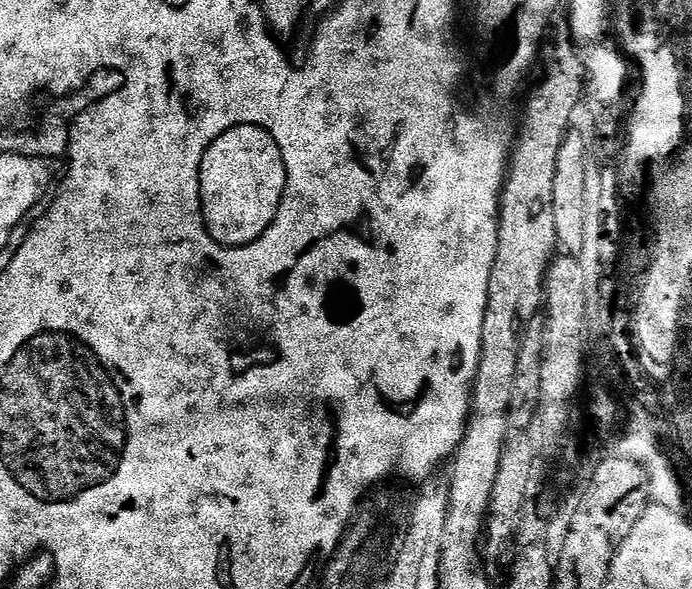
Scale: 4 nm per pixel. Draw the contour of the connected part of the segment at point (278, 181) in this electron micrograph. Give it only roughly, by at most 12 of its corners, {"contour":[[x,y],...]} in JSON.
{"contour":[[232,127],[203,155],[207,232],[224,248],[273,224],[288,175],[277,140]]}

